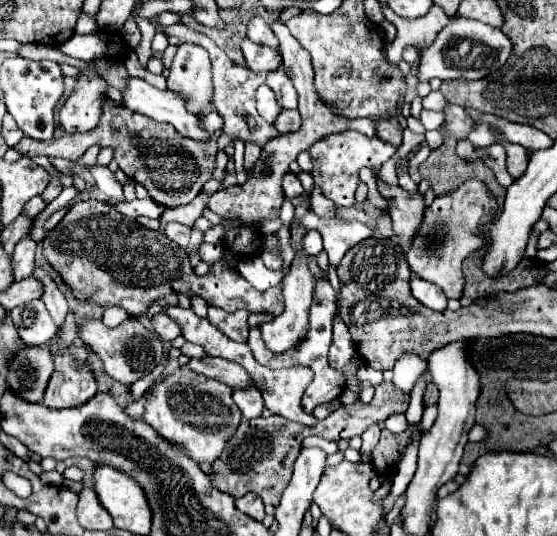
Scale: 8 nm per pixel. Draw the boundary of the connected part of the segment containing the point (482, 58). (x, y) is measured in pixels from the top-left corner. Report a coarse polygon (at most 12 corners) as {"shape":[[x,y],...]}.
{"shape":[[451,16],[419,52],[419,82],[479,80],[511,54],[499,28]]}

